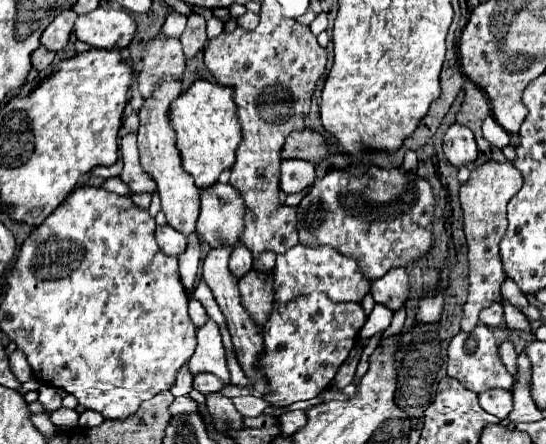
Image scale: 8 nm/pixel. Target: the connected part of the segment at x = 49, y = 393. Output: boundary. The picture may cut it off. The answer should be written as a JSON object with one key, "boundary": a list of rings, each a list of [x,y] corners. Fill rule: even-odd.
{"boundary":[[[41,385],[39,389],[39,403],[45,407],[47,413],[53,413],[57,409],[61,409],[61,395],[55,387],[51,385]]]}

